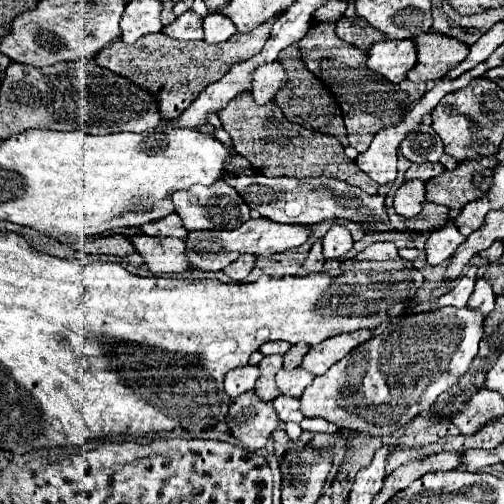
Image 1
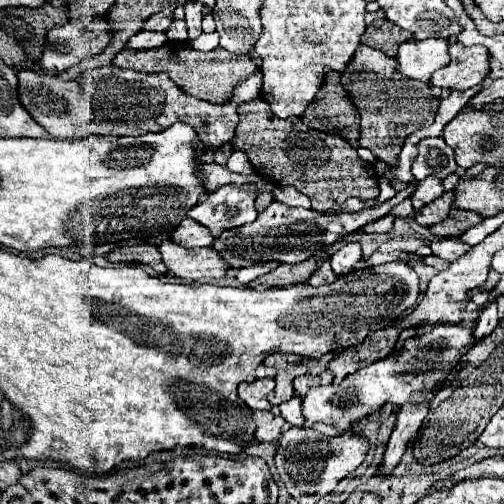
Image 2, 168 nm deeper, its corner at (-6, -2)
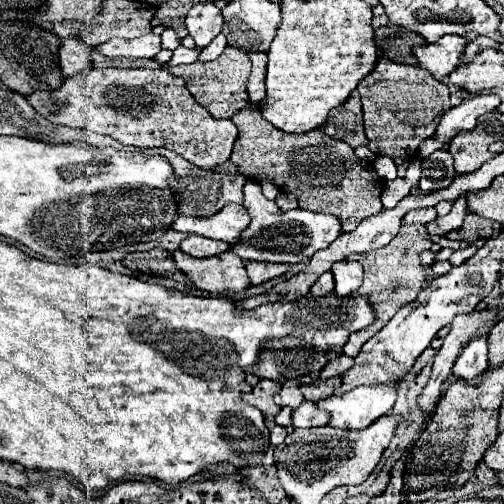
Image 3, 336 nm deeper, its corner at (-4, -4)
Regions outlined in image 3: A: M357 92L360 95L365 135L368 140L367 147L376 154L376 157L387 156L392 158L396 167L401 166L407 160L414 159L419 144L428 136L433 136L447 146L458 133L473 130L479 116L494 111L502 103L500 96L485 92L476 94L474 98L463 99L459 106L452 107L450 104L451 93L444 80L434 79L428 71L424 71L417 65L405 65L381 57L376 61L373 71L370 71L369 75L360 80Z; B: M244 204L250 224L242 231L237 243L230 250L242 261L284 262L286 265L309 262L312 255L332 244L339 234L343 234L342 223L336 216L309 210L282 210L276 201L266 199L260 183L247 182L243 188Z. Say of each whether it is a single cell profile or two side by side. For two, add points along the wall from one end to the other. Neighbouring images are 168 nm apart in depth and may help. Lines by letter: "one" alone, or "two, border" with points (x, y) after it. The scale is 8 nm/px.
A: two, border (453, 107), (440, 118), (433, 131), (433, 135)
B: one

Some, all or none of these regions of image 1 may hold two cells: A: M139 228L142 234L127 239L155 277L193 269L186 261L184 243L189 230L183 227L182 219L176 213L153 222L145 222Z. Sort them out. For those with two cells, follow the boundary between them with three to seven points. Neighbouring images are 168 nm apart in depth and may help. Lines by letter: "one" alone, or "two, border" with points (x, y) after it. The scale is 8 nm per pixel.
A: two, border (142, 233), (159, 237), (175, 236), (183, 240)

